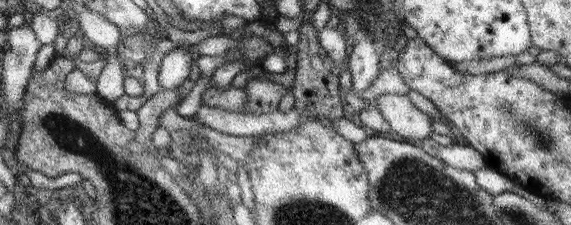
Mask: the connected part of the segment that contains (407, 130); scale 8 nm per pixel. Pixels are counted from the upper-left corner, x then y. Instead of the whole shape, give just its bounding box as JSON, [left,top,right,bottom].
[374,94,432,140]

